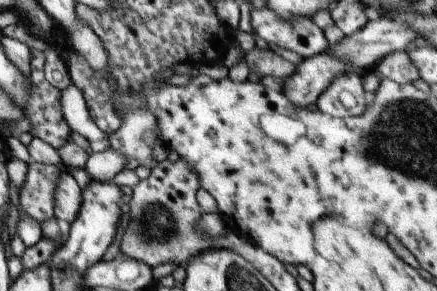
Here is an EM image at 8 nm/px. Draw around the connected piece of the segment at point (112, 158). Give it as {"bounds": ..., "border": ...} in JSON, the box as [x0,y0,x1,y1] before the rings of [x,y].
{"bounds":[84,147,129,181],"border":[[[112,147],[99,153],[90,151],[84,170],[91,180],[112,181],[114,176],[125,168],[129,158]]]}

